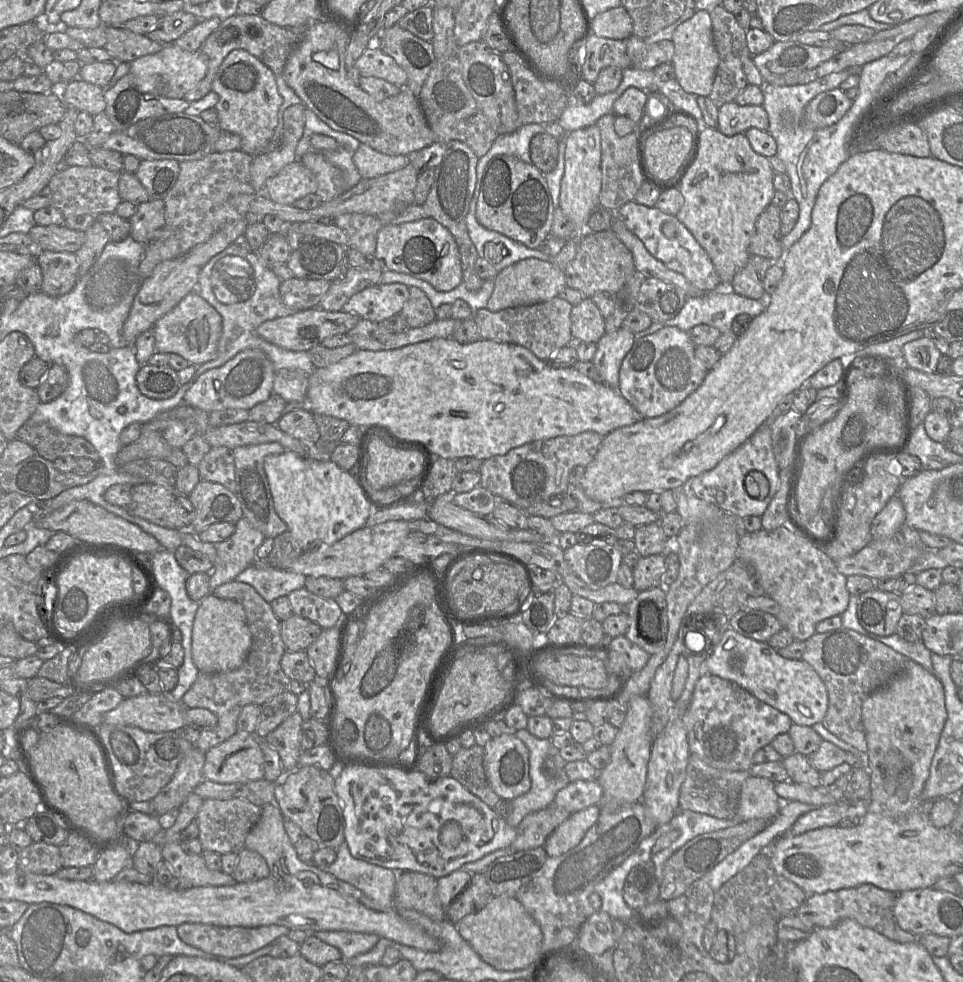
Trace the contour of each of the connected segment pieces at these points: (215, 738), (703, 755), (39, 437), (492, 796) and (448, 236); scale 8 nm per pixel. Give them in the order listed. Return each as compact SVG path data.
M235 580L218 586L211 593L218 598L233 600L243 606L251 632L252 646L241 667L223 673L200 673L181 700L185 708L205 708L218 717L218 723L214 728L200 731L199 739L194 745L204 753L237 733L237 720L244 706L262 705L276 695L289 691L291 681L280 665L286 648L280 634L281 621L273 613L270 603L249 584Z
M702 674L699 678L682 720L687 730L690 754L698 756L713 768L727 771L749 771L754 754L770 745L776 736L788 733L792 725L787 714L760 701L736 683L711 674Z
M47 423L19 428L17 438L32 446L41 457L54 461L59 457L89 458L96 464L100 456L96 448L85 438L63 434Z
M484 747L463 748L453 756L450 776L489 807L494 808L500 797L491 788L483 767Z
M430 217L383 225L376 236L374 256L383 261L387 269L424 280L438 291L448 292L463 280L461 259L454 237L446 227Z

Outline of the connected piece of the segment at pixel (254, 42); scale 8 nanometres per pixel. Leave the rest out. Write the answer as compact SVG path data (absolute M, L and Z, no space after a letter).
M235 14L222 20L218 28L206 38L200 48L201 53L205 57L207 72L197 86L185 95L184 99L191 103L208 94L211 91L212 82L219 66L226 56L236 49L246 50L257 57L275 75L282 74L288 56L300 42L303 33L294 32L290 29L272 24L260 15Z

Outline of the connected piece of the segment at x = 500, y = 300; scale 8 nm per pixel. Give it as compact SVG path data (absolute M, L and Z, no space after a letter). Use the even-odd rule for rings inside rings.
M528 258L502 269L494 278L494 289L486 309L499 311L506 308L531 305L558 297L566 287L565 275L553 262Z

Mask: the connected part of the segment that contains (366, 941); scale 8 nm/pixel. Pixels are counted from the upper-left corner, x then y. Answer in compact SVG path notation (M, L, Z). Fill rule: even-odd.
M316 931L309 934L338 948L344 959L350 959L370 951L380 939L376 934L347 931Z

